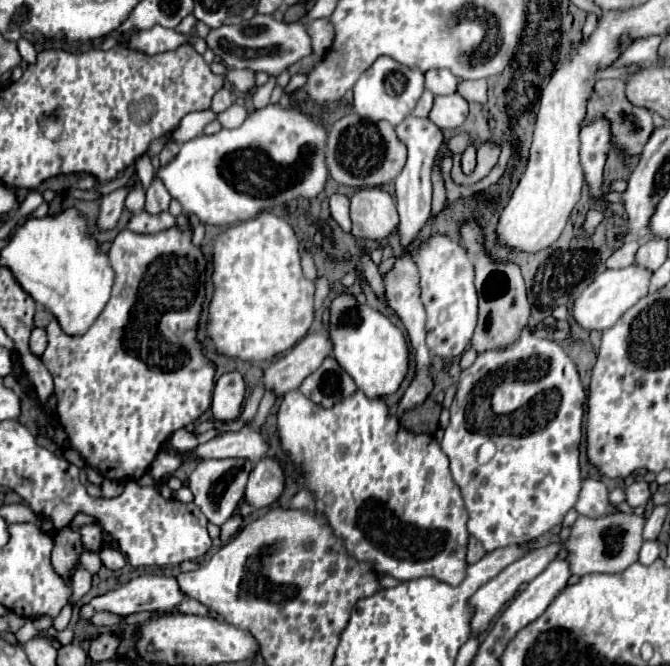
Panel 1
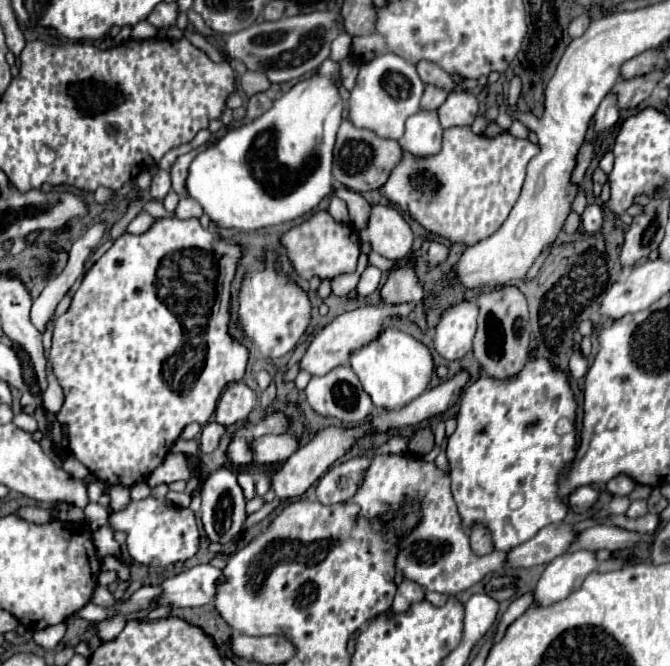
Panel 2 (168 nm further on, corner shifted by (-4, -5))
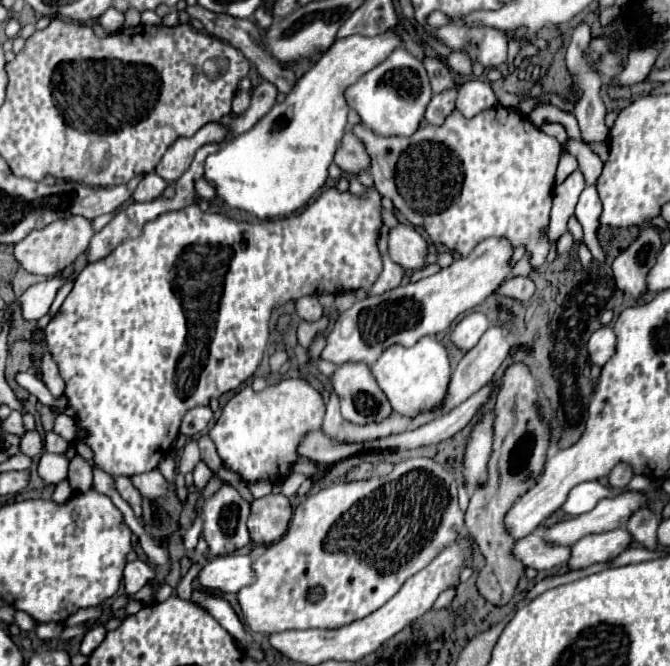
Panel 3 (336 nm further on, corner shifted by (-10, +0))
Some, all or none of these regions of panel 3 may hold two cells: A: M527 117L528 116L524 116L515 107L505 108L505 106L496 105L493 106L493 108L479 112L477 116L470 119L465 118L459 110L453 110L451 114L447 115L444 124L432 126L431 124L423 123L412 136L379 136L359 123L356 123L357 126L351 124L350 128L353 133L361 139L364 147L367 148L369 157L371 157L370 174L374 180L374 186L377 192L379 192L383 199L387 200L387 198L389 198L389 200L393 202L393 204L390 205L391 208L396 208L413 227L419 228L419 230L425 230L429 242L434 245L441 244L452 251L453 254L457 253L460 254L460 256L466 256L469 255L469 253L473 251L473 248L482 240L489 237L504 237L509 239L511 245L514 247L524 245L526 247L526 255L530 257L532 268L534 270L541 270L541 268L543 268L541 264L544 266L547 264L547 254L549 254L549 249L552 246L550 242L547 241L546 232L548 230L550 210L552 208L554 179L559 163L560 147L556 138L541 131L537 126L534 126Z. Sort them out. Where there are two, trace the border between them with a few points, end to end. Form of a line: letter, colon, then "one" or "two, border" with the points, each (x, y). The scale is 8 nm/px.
A: one

